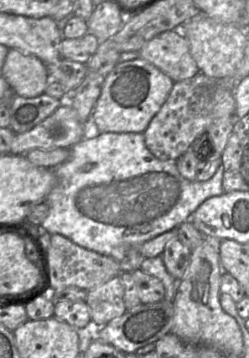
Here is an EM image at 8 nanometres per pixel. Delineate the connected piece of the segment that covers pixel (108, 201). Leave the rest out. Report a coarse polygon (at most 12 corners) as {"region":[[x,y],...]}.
{"region":[[144,133],[85,138],[40,226],[138,270],[143,243],[224,193]]}

